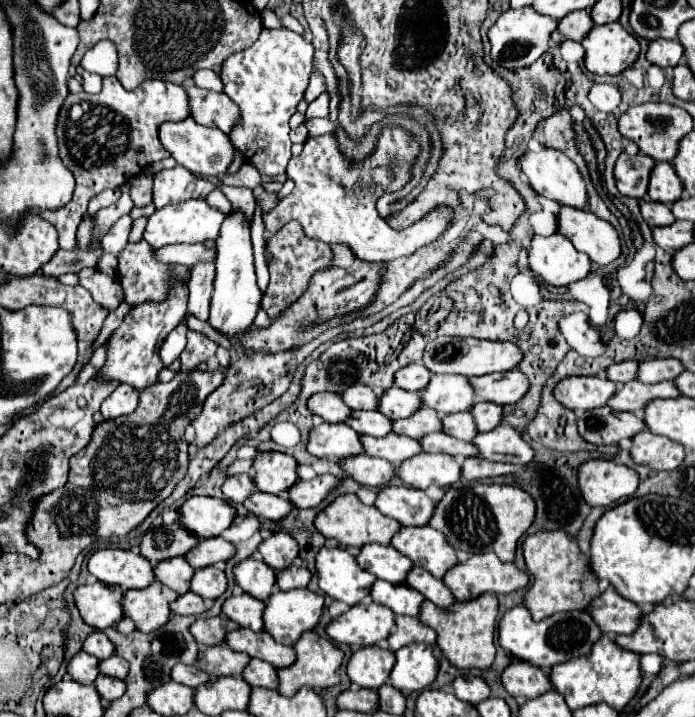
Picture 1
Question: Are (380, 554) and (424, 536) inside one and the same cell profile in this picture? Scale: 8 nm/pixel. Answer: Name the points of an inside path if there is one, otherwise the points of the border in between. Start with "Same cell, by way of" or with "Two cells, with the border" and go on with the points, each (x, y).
Two cells, with the border (391, 544), (392, 547), (395, 547), (398, 551), (400, 551), (400, 553), (407, 555), (414, 562), (415, 566)

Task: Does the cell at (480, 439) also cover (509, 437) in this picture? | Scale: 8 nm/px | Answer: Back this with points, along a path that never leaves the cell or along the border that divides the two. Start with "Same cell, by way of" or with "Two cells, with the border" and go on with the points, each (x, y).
Same cell, by way of (495, 439)

